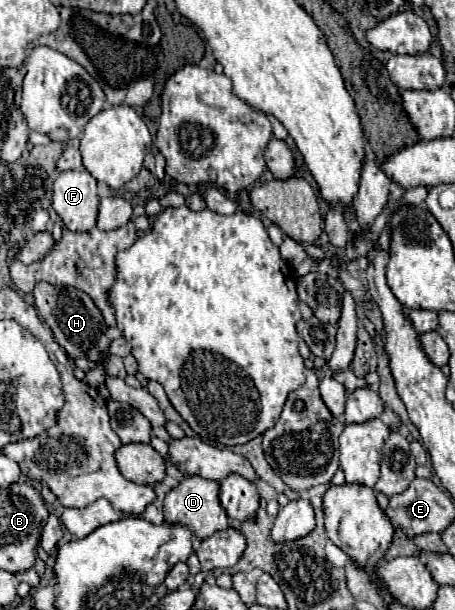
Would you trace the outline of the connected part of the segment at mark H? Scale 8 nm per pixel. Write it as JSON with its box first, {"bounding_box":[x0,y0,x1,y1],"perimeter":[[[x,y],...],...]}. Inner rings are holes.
{"bounding_box":[32,281,110,387],"perimeter":[[[40,281],[40,283],[36,283],[32,293],[34,293],[34,305],[40,311],[40,315],[44,317],[44,321],[50,325],[58,345],[62,345],[72,359],[86,357],[90,363],[94,363],[94,367],[88,369],[84,381],[90,387],[98,387],[104,381],[102,363],[104,363],[104,359],[108,355],[108,347],[110,347],[110,339],[106,337],[108,325],[104,323],[102,311],[94,305],[94,301],[82,289],[76,289],[76,287],[54,287],[46,281]]]}

